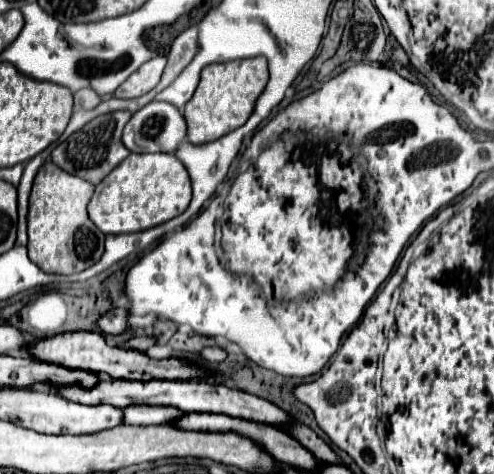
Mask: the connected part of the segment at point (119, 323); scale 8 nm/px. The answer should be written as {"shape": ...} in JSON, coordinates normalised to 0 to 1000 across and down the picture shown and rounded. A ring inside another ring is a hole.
{"shape":[[[227,650],[215,662],[206,662],[194,679],[206,709],[219,705],[243,705],[255,696],[255,650]]]}

